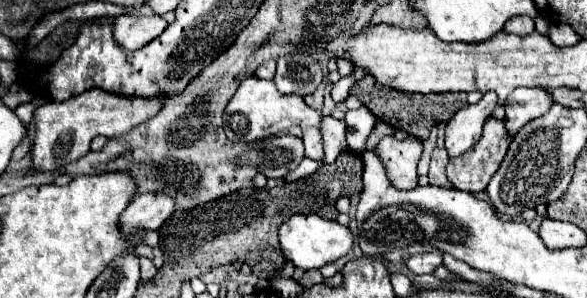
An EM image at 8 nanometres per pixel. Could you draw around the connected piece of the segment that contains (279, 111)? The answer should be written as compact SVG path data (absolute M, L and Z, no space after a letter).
M255 75L247 77L239 85L237 93L233 95L223 113L225 135L235 143L253 143L265 137L283 135L285 129L289 129L291 125L299 125L303 129L303 141L307 143L309 159L315 161L321 161L321 119L321 111L307 107L299 95L281 95L273 81L255 79Z

